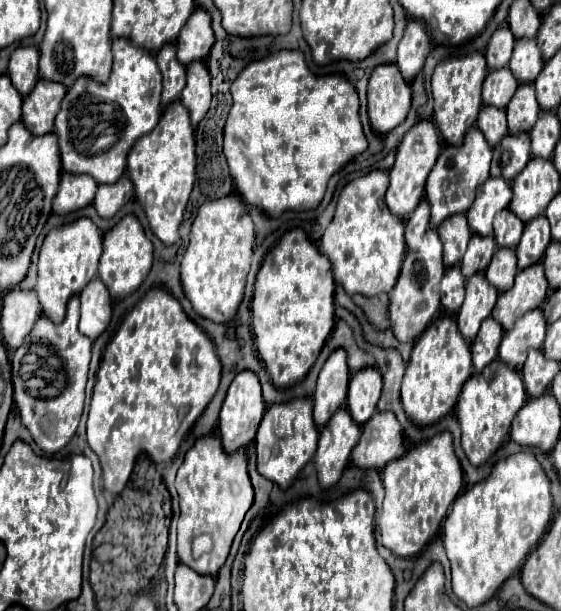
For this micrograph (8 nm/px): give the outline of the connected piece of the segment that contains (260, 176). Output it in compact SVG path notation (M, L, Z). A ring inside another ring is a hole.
M277 51L261 61L253 61L249 63L239 77L231 83L231 95L233 95L233 107L229 111L227 123L225 123L225 159L229 165L229 173L233 177L233 183L239 191L239 195L243 197L243 201L251 207L257 207L259 211L263 211L267 217L279 217L285 211L309 211L315 209L327 191L327 181L347 163L351 161L355 155L363 153L367 149L367 139L363 135L361 129L361 121L359 121L359 99L357 99L357 91L355 87L343 77L343 75L333 75L333 77L315 77L311 71L307 71L307 63L301 51Z

